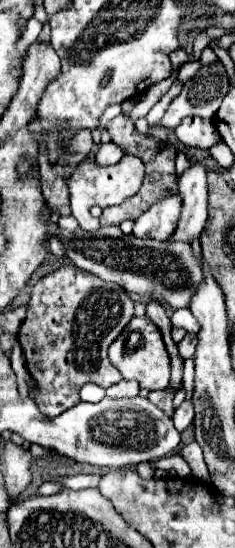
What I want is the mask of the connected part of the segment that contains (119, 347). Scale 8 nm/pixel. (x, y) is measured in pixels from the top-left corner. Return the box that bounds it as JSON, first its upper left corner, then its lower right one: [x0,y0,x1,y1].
[108,317,172,391]

